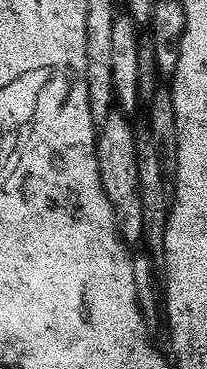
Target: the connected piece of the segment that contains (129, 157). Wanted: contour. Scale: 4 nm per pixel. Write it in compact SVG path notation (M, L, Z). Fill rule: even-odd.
M112 115L105 123L97 137L95 150L97 163L101 171L103 190L115 216L115 226L118 229L123 245L133 247L143 239L144 212L141 205L140 172L138 170L138 143L136 130L131 130L124 116Z

